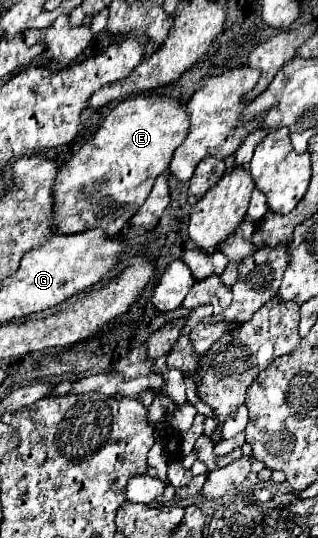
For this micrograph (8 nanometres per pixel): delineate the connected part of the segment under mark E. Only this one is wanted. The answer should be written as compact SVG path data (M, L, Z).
M144 96L120 102L94 136L62 166L56 180L54 222L60 234L104 228L118 234L146 202L156 178L170 166L174 150L184 142L190 116L176 96Z

